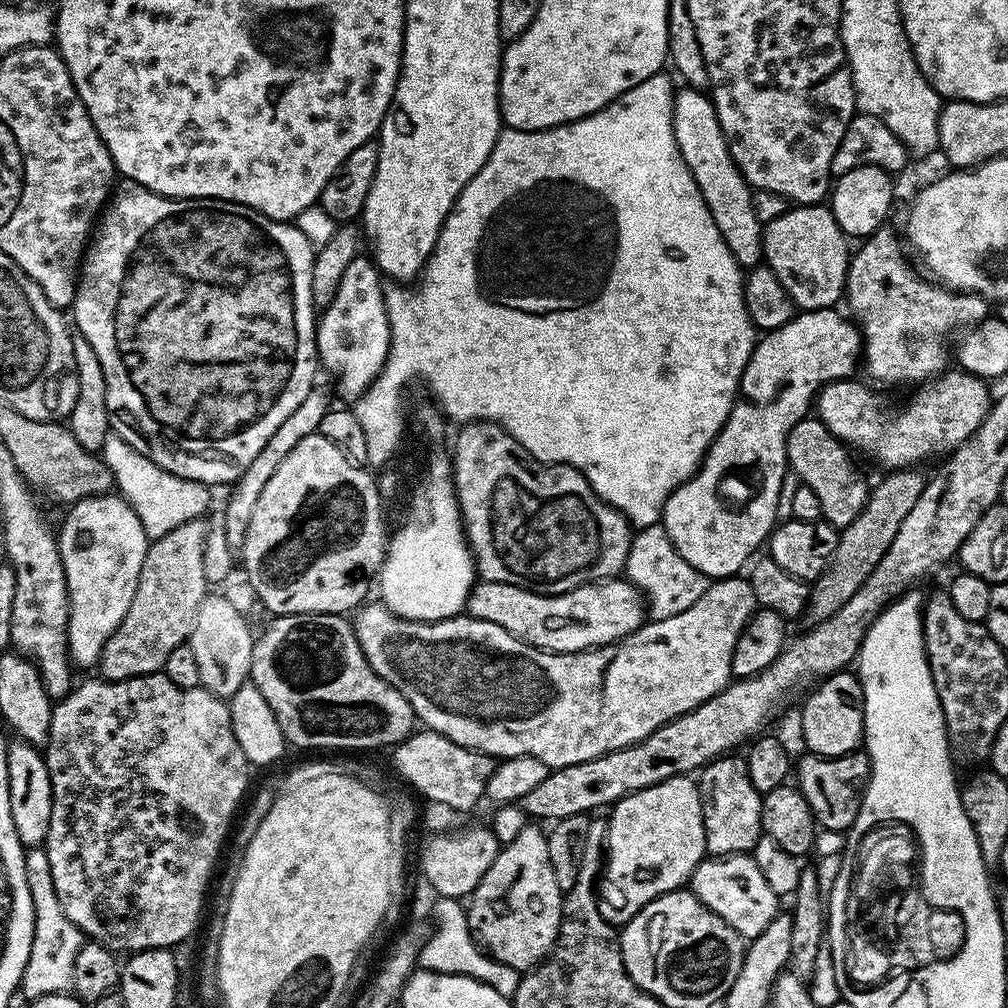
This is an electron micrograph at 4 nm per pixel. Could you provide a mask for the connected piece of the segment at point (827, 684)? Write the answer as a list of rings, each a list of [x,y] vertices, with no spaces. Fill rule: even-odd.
[[[851,671],[821,679],[811,689],[808,701],[800,712],[800,728],[809,753],[817,756],[845,756],[861,747],[864,738],[864,691]]]

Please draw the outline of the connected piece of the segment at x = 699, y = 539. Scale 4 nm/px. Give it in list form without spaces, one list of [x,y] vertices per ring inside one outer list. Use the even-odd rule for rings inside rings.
[[[830,307],[819,308],[813,312],[807,310],[801,311],[799,314],[793,316],[790,322],[786,322],[786,326],[778,326],[778,330],[763,333],[763,335],[757,339],[756,348],[752,351],[750,362],[746,366],[746,370],[740,379],[740,390],[736,397],[736,402],[733,404],[730,414],[722,426],[722,430],[717,434],[715,440],[712,441],[711,446],[708,447],[708,452],[705,454],[704,460],[700,463],[696,473],[682,486],[678,486],[674,489],[668,501],[664,504],[662,523],[666,530],[666,534],[669,536],[670,542],[677,548],[677,553],[684,558],[694,570],[700,571],[704,576],[709,578],[735,577],[737,573],[739,573],[736,571],[738,571],[744,563],[747,565],[749,561],[757,555],[755,552],[758,551],[759,548],[761,551],[762,545],[767,541],[768,537],[771,536],[772,529],[775,528],[778,523],[775,511],[778,507],[778,496],[782,485],[783,474],[789,471],[786,442],[788,441],[790,430],[799,420],[805,419],[805,417],[809,415],[816,398],[816,393],[819,392],[821,388],[825,388],[831,380],[849,379],[849,377],[855,373],[852,371],[858,368],[858,361],[862,356],[862,337],[860,335],[860,330],[843,311],[841,311],[842,313],[836,311],[840,310],[837,310],[835,307]]]

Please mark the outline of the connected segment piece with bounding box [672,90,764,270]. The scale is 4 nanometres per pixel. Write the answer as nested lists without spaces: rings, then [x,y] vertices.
[[[700,90],[683,91],[675,93],[672,106],[676,144],[714,218],[714,226],[718,226],[718,234],[722,234],[726,246],[730,246],[730,254],[734,254],[741,269],[751,270],[764,260],[764,229],[758,214],[754,214],[753,189],[732,161],[711,99]]]

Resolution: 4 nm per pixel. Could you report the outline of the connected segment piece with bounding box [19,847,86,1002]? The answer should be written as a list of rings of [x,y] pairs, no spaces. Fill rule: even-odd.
[[[43,847],[25,851],[26,880],[30,888],[31,900],[34,902],[34,940],[30,942],[30,958],[26,970],[20,979],[19,991],[24,992],[25,1001],[31,1002],[50,994],[65,994],[73,991],[75,959],[86,943],[86,937],[70,918],[61,910],[54,890],[53,875],[50,874],[50,862]]]

